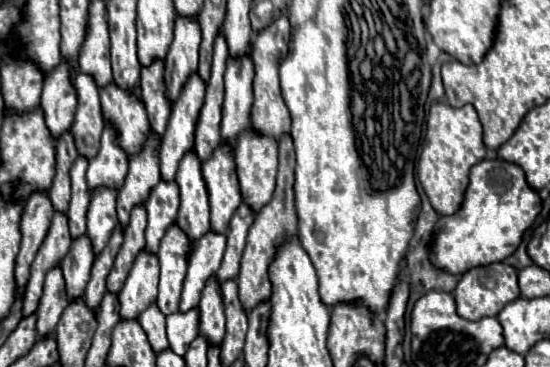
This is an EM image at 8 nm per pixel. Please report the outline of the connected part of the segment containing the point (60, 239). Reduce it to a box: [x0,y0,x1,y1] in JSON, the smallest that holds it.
[24,212,72,316]

